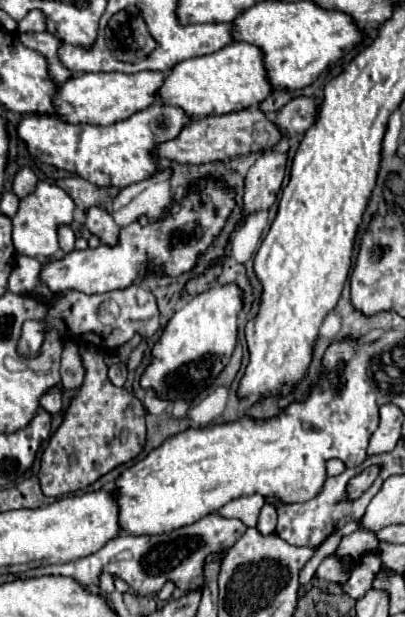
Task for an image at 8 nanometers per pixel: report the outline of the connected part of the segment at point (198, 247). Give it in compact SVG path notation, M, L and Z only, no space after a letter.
M201 181L201 191L193 191L181 203L177 215L165 215L151 225L131 223L121 229L119 243L115 247L99 245L97 249L71 251L61 259L49 259L43 263L39 281L47 285L53 293L61 291L83 291L83 293L107 293L115 289L129 287L143 273L141 269L149 263L151 267L163 265L167 275L181 275L193 269L197 255L203 253L223 229L235 201L233 191L223 191L217 181Z

